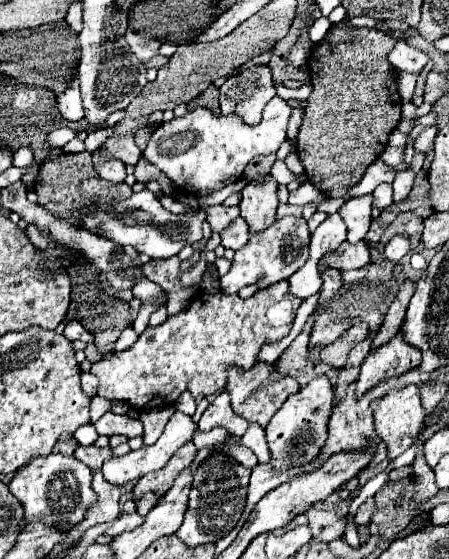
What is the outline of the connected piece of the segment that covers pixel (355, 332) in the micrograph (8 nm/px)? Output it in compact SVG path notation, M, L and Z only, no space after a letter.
M364 322L348 328L334 344L328 344L324 350L320 350L320 360L328 366L342 368L342 364L346 364L346 356L348 356L350 348L354 344L358 344L366 334L368 334L368 324L364 324Z

